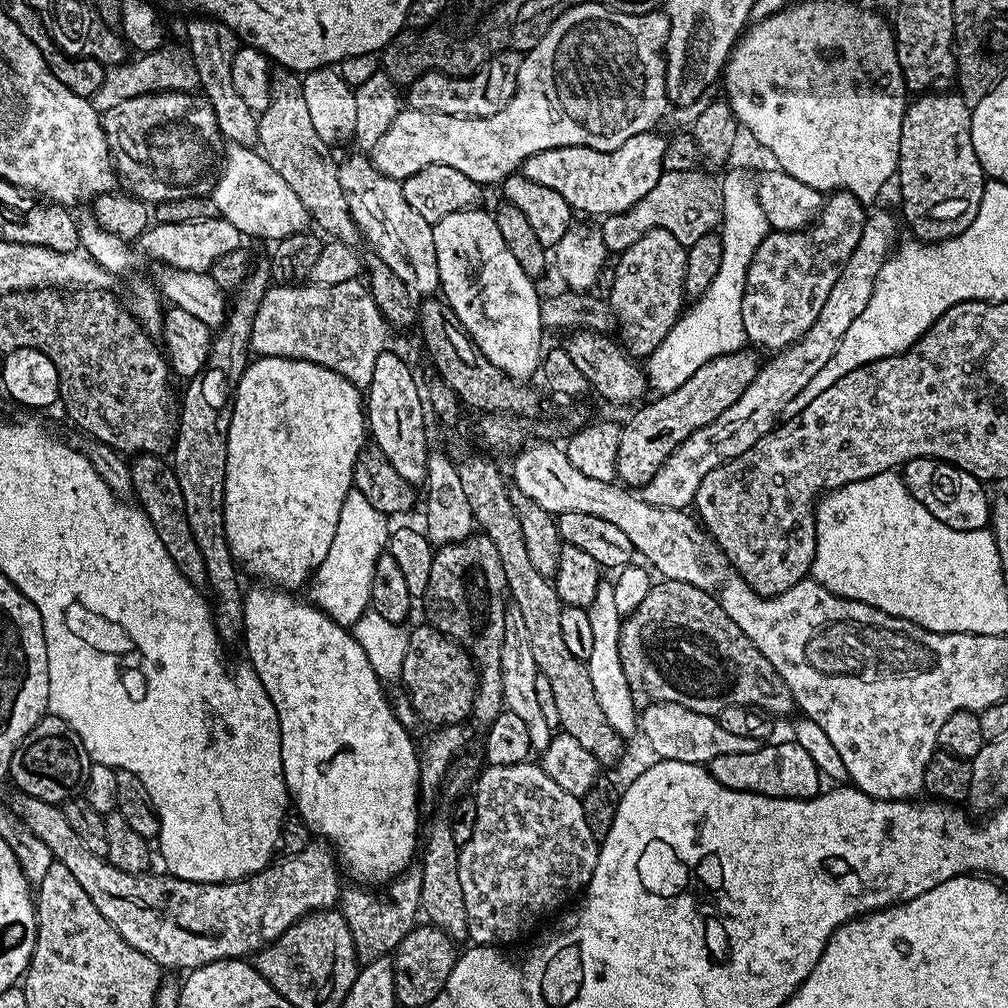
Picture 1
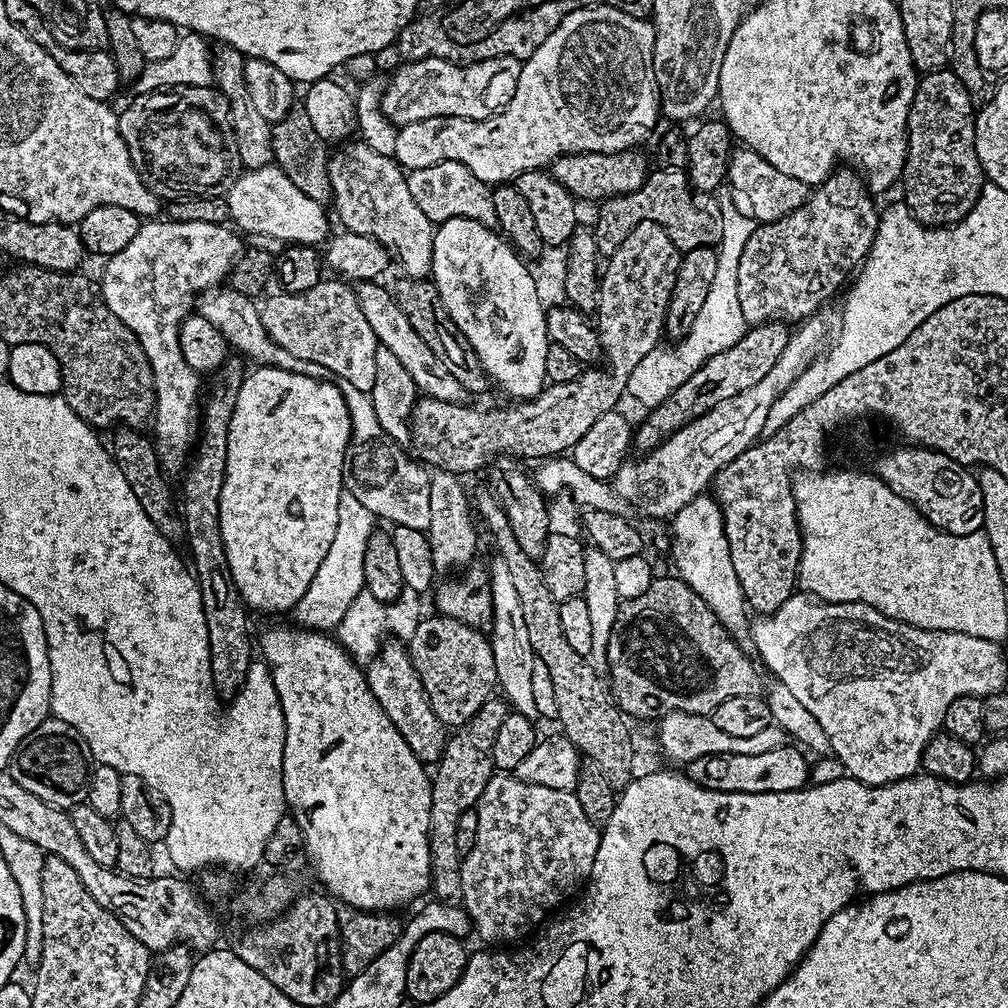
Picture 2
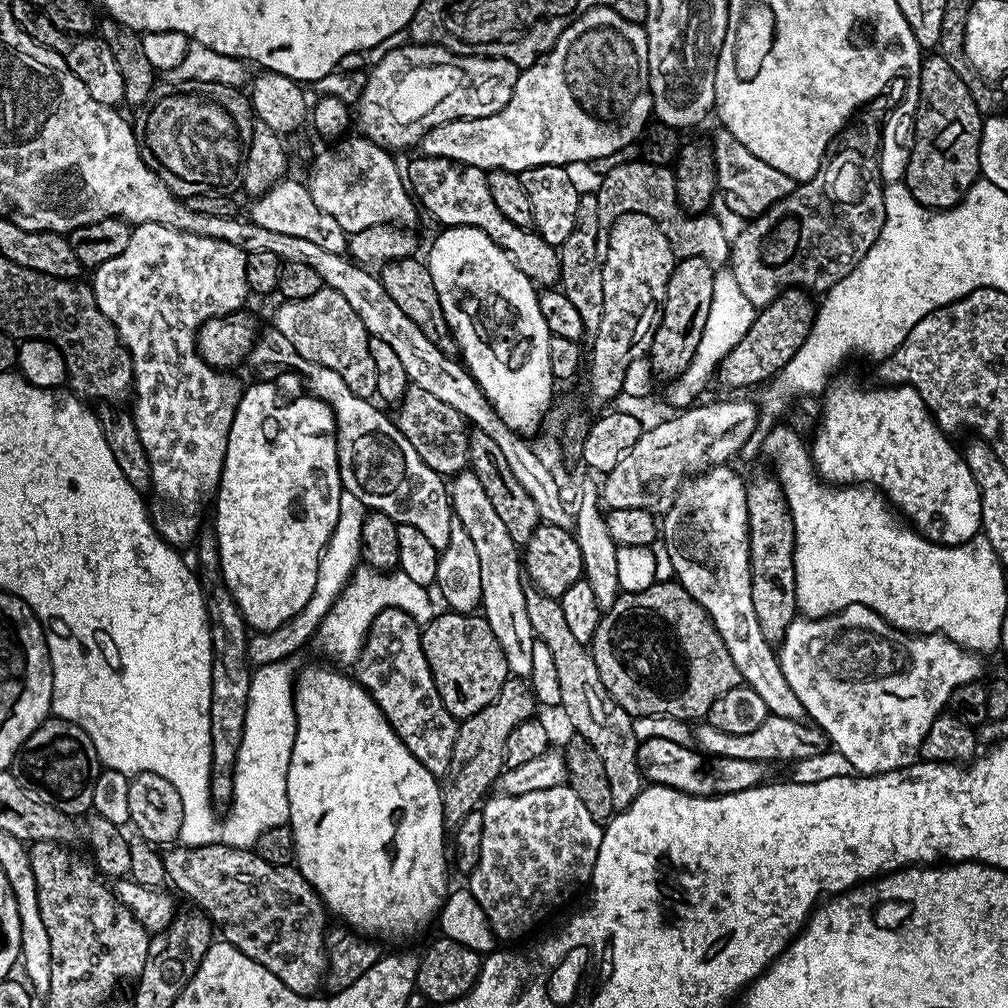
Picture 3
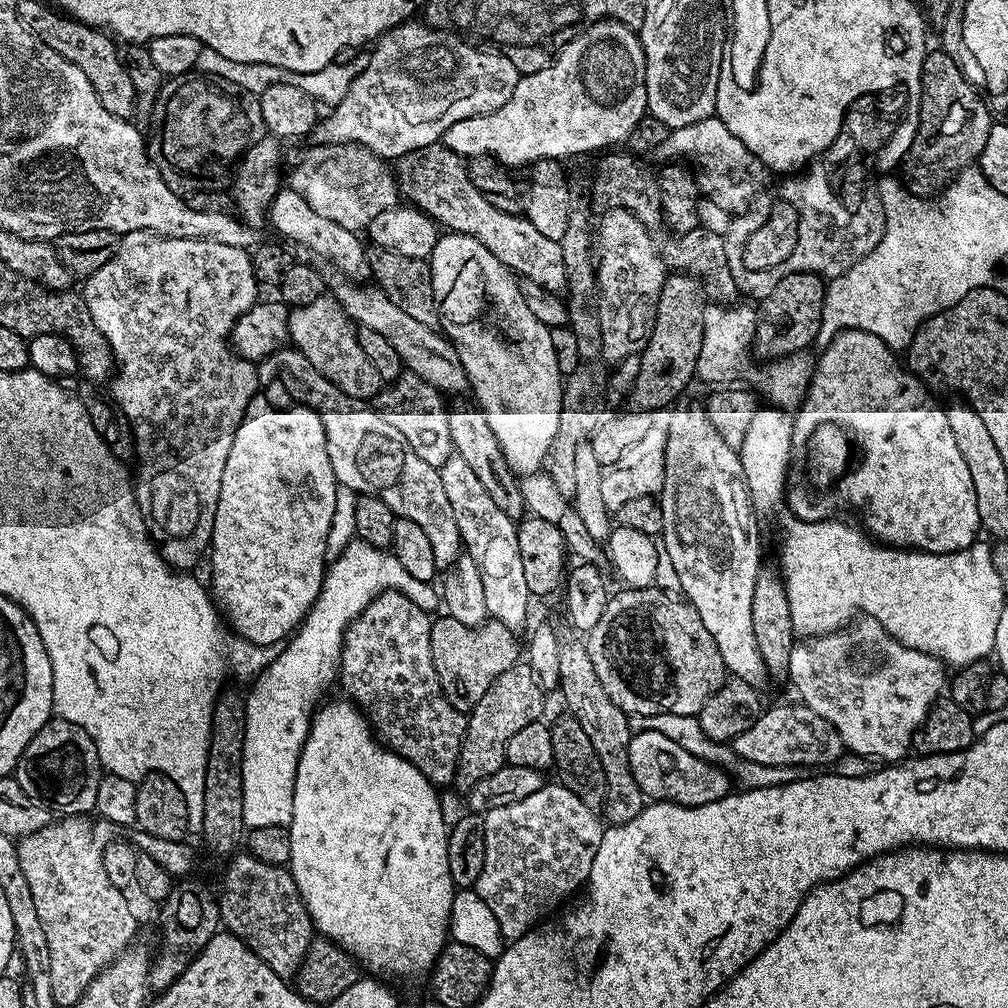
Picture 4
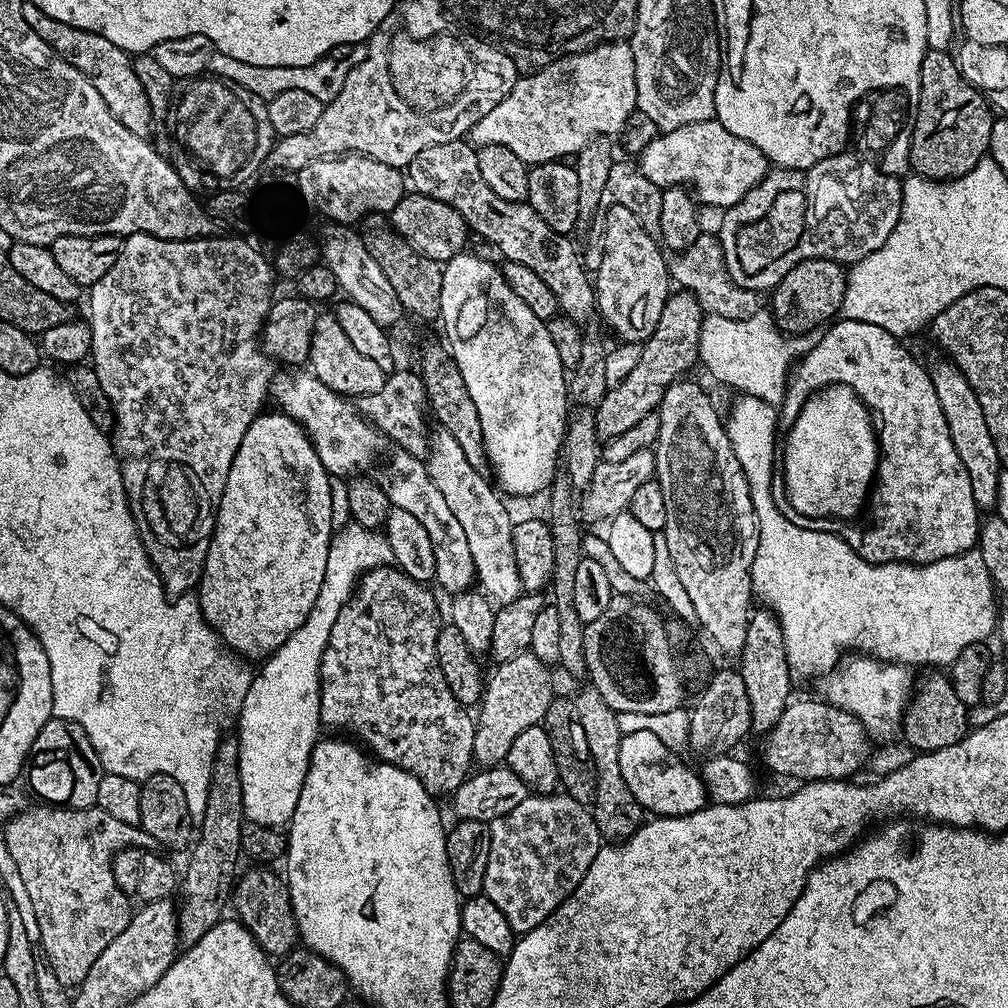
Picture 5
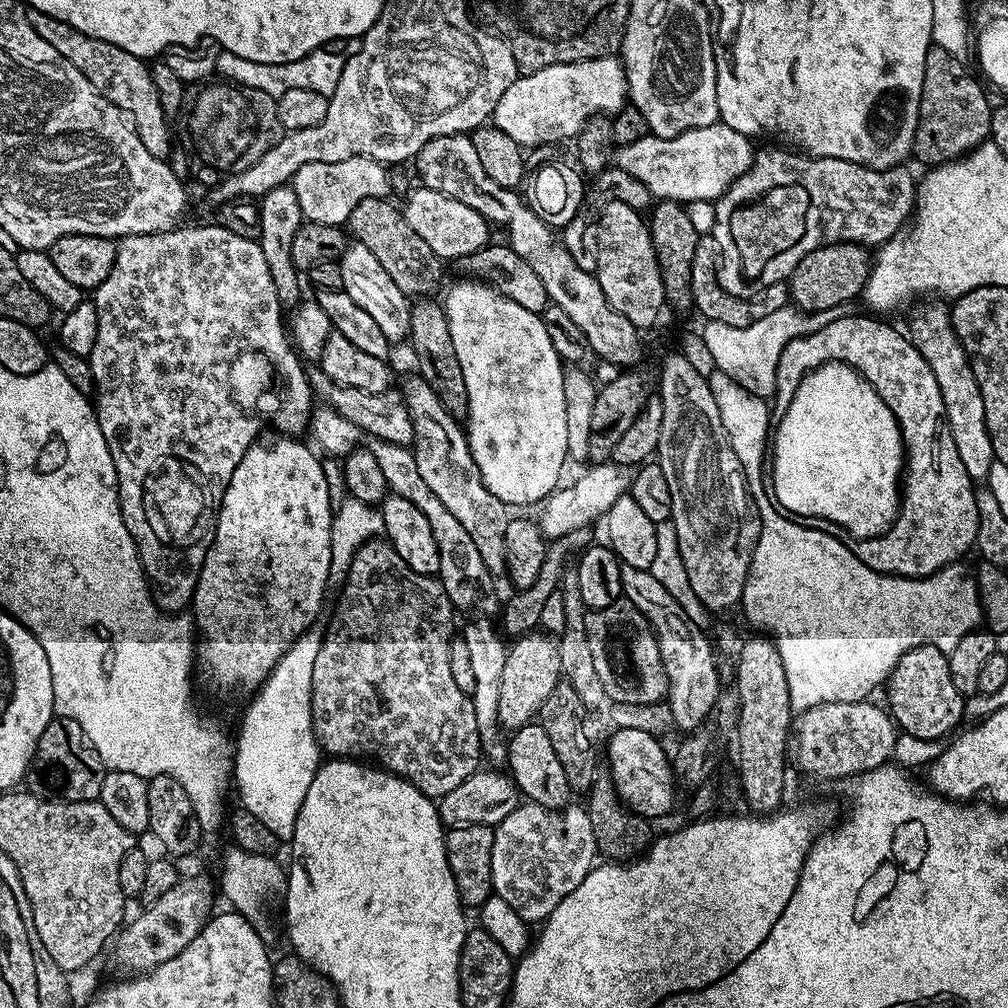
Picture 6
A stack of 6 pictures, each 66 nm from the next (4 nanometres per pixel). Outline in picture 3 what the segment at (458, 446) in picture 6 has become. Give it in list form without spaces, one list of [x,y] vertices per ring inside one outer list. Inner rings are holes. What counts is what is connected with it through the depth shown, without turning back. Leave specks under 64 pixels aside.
[[[463,470],[453,475],[450,480],[450,503],[455,523],[461,524],[470,534],[478,553],[478,563],[482,565],[482,615],[494,630],[494,638],[498,638],[498,646],[502,646],[502,654],[508,663],[509,673],[516,678],[528,678],[531,674],[533,647],[536,637],[530,626],[530,618],[526,614],[526,578],[522,573],[522,552],[506,534],[506,525],[494,511],[490,498],[486,498],[486,490],[482,490],[482,482],[470,470]]]

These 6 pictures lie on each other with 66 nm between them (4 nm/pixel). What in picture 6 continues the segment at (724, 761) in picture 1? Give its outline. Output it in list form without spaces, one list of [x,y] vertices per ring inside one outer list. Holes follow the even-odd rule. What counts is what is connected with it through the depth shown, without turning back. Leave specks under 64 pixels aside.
[[[616,728],[608,740],[613,787],[620,799],[639,816],[664,816],[676,804],[677,777],[669,753],[664,753],[661,742],[646,730]]]

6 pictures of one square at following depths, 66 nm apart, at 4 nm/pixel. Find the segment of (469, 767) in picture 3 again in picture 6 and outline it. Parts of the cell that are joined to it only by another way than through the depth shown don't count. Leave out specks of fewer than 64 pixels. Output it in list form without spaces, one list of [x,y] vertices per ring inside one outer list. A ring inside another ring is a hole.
[[[543,630],[515,637],[508,648],[506,666],[502,666],[502,690],[498,690],[498,718],[505,729],[515,730],[533,723],[540,715],[542,702],[550,690],[561,683],[562,673],[556,640]]]

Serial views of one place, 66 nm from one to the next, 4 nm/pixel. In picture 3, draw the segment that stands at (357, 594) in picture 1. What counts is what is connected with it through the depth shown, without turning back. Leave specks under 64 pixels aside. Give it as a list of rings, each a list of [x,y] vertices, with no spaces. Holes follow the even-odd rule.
[[[341,491],[340,501],[338,502],[338,522],[334,526],[334,534],[330,534],[330,542],[324,547],[322,558],[318,562],[318,582],[314,586],[314,594],[310,602],[294,618],[290,618],[280,628],[271,634],[264,634],[259,637],[260,641],[249,643],[249,657],[255,658],[256,655],[264,656],[265,661],[284,660],[291,652],[296,652],[307,640],[311,641],[315,637],[317,629],[326,618],[330,606],[342,594],[342,590],[347,586],[352,573],[356,571],[361,563],[360,543],[362,542],[362,522],[366,515],[366,509],[354,494]]]

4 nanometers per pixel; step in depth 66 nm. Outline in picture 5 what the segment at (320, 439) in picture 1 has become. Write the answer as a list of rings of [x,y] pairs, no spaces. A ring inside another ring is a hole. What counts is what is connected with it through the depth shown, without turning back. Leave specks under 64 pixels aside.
[[[279,410],[266,412],[257,415],[253,420],[238,446],[238,454],[234,454],[234,462],[230,466],[230,474],[226,478],[224,493],[220,503],[216,506],[216,529],[212,532],[212,541],[204,559],[204,569],[198,585],[200,609],[208,625],[220,635],[223,643],[233,653],[252,662],[263,661],[276,652],[278,646],[282,646],[282,642],[286,642],[286,638],[290,638],[290,634],[294,634],[294,630],[298,630],[298,626],[302,626],[302,622],[306,622],[306,614],[310,614],[310,610],[314,610],[318,590],[322,587],[322,574],[326,574],[326,554],[334,531],[331,520],[330,473],[322,466],[310,438],[296,421]]]

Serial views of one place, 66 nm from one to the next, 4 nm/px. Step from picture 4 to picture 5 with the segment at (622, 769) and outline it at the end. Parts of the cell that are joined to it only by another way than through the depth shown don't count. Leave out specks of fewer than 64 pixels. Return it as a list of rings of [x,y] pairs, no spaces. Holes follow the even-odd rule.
[[[585,688],[585,692],[575,693],[574,699],[578,706],[582,730],[586,730],[586,746],[590,746],[590,754],[596,767],[596,799],[592,801],[590,811],[605,841],[629,840],[645,824],[646,813],[638,798],[630,794],[630,786],[626,786],[626,778],[622,778],[622,766],[618,766],[621,732],[617,713],[610,706],[606,706],[596,688]]]

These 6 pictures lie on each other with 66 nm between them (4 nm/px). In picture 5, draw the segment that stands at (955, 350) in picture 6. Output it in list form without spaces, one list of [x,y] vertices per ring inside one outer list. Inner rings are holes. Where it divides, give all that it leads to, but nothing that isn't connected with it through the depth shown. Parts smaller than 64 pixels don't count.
[[[947,359],[944,360],[938,361],[930,368],[934,394],[938,394],[938,406],[946,418],[946,426],[950,430],[950,442],[954,442],[954,450],[958,450],[958,458],[962,458],[962,466],[966,466],[966,474],[970,477],[970,490],[974,490],[977,509],[992,510],[995,509],[998,498],[1001,472],[998,446],[994,446],[994,438],[990,438],[990,430],[986,426],[982,406],[978,403],[978,394],[970,390],[970,382],[966,382],[960,367]]]

